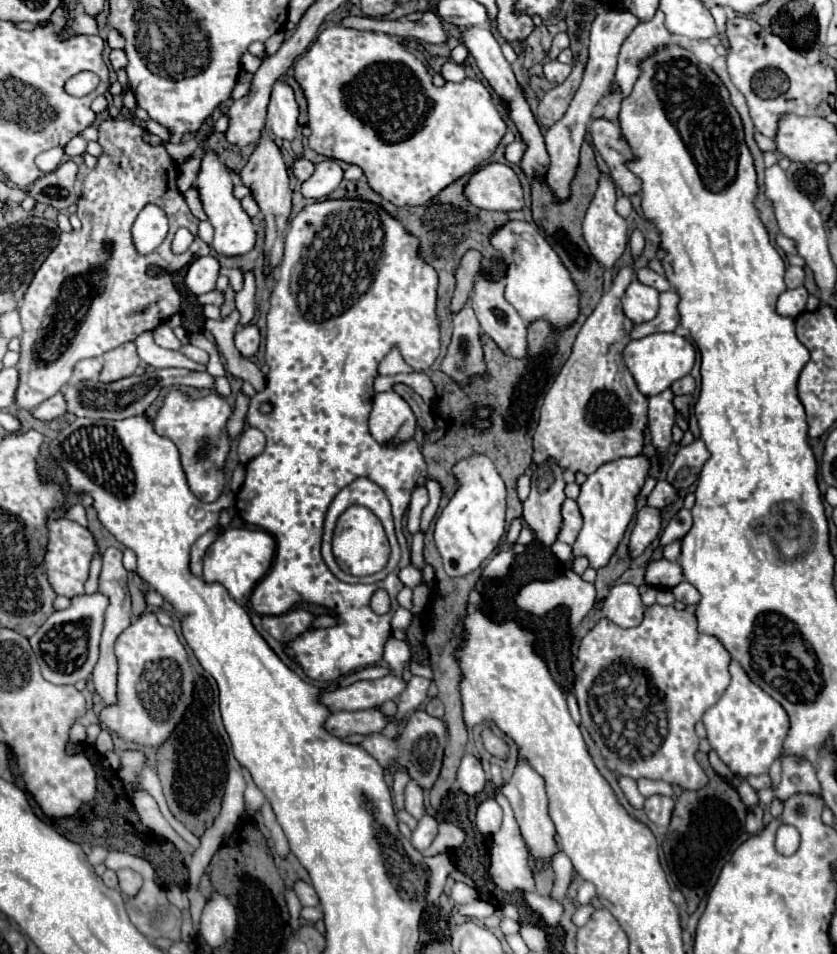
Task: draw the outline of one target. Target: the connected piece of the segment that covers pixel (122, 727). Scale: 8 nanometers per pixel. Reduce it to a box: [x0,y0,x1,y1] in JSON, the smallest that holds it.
[100,613,194,747]

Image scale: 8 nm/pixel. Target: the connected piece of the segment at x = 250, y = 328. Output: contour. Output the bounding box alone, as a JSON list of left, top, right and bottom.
[234,325,260,357]

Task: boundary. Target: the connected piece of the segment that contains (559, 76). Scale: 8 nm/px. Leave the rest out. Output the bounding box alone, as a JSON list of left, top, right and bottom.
[542,61,572,83]

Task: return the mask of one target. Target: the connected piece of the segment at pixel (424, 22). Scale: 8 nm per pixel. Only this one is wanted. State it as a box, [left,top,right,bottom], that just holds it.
[342,9,448,45]

